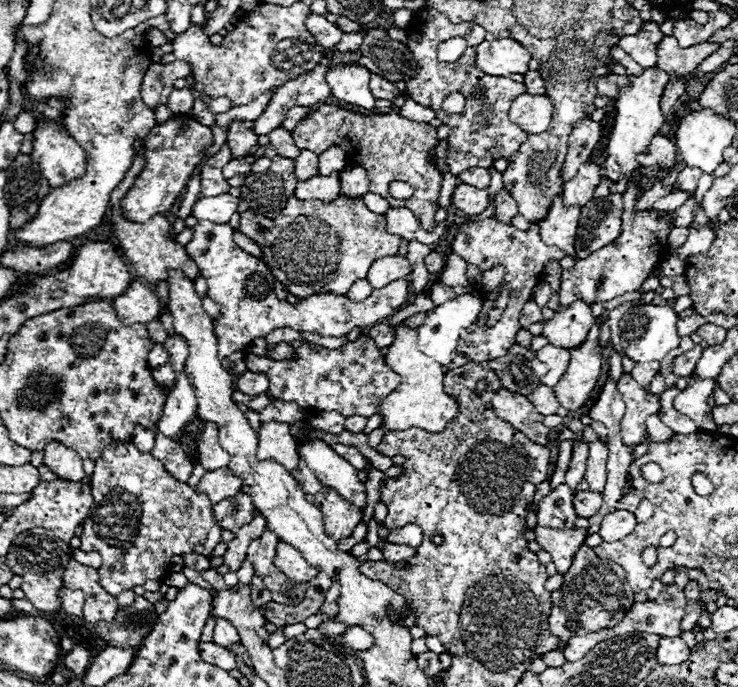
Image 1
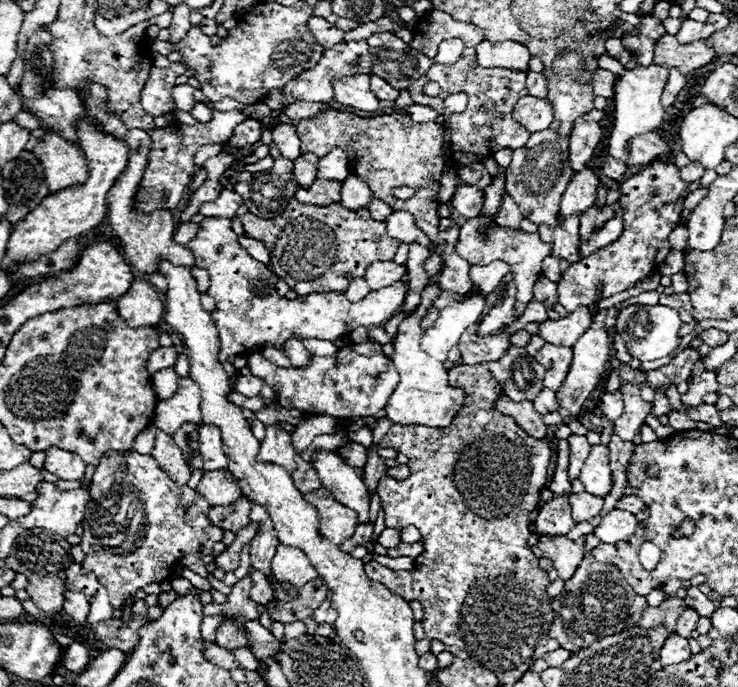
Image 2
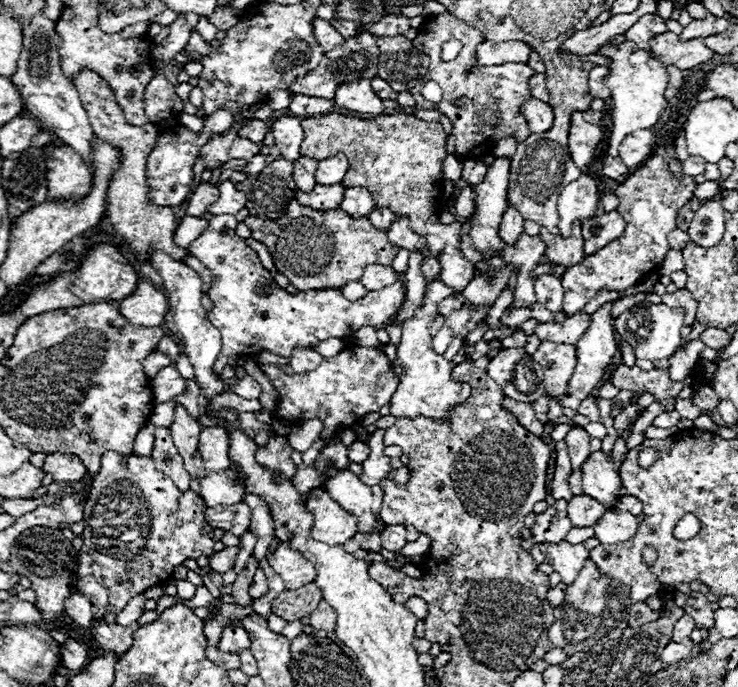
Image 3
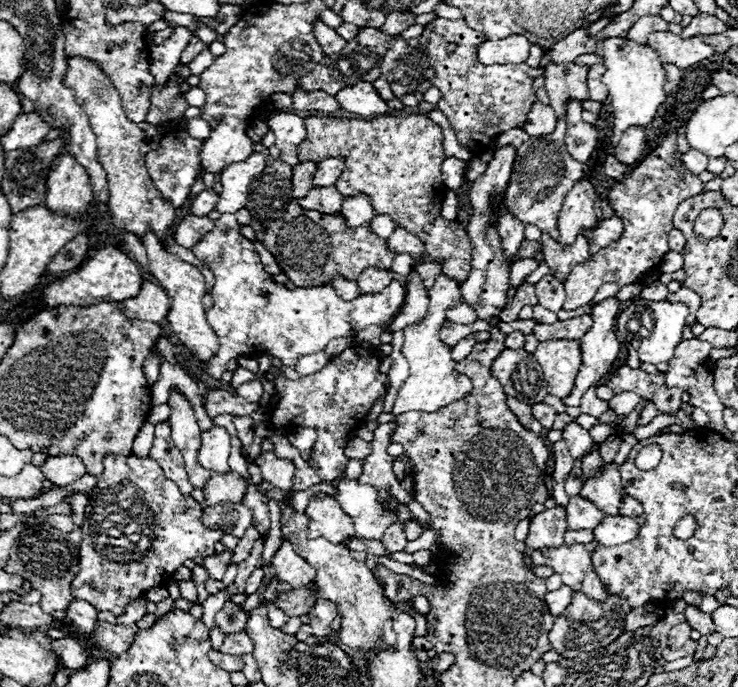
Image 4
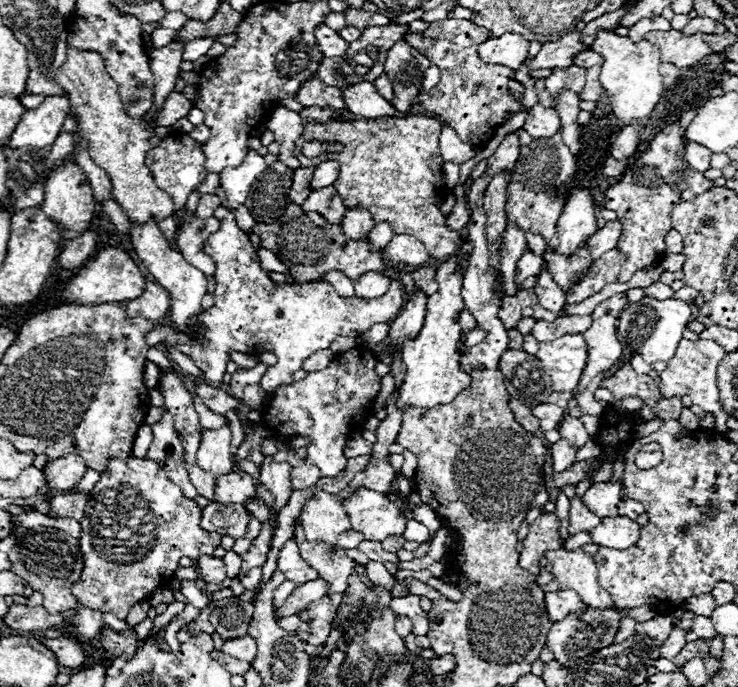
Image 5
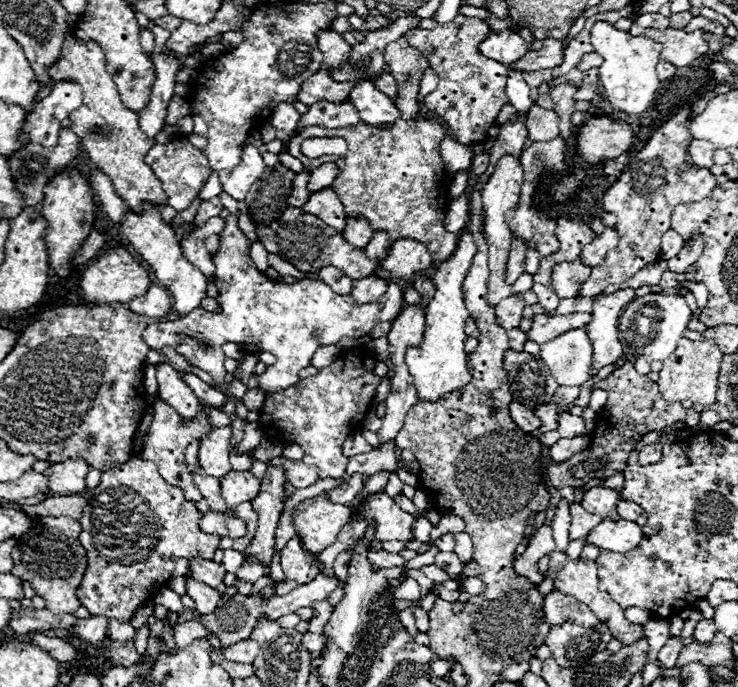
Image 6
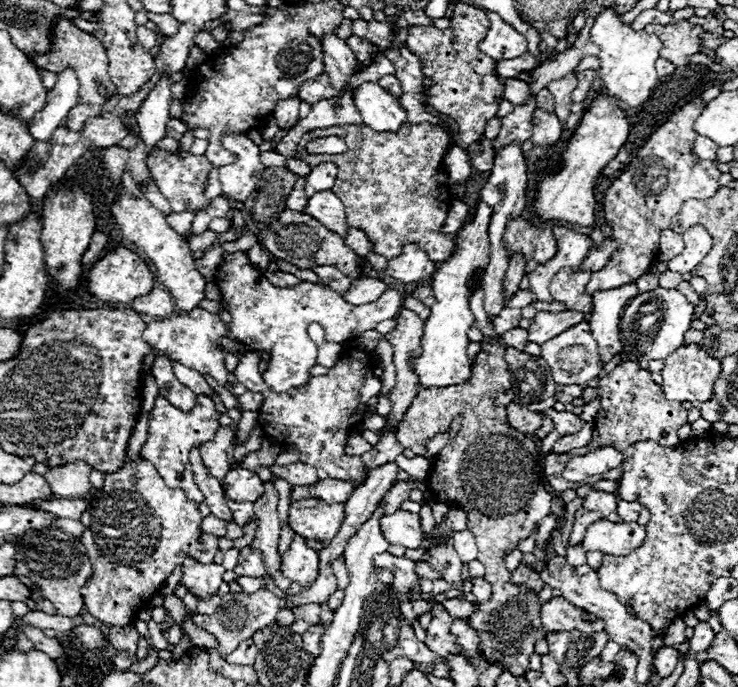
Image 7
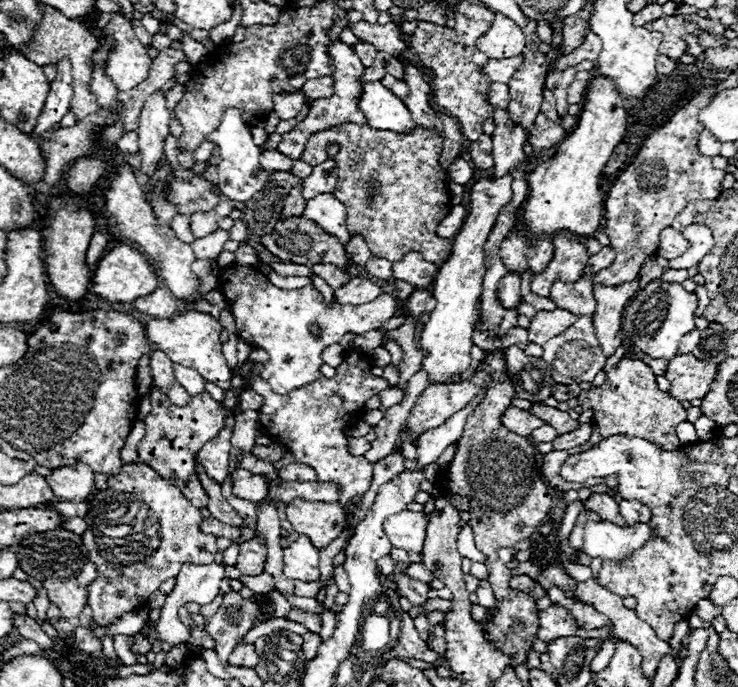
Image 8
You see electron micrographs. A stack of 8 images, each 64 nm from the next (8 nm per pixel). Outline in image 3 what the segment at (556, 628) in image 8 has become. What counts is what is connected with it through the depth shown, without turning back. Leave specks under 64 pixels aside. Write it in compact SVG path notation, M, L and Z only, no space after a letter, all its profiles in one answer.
M560 582L556 588L550 588L550 590L548 590L546 600L550 602L552 608L556 608L556 606L562 606L562 602L564 602L564 594L566 594L566 584Z

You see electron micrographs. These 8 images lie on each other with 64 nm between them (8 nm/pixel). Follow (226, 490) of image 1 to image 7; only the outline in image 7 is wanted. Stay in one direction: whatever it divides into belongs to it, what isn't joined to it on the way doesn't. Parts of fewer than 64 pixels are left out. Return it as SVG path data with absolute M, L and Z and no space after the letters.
M230 470L222 480L224 492L236 502L256 502L264 494L264 482L250 470Z

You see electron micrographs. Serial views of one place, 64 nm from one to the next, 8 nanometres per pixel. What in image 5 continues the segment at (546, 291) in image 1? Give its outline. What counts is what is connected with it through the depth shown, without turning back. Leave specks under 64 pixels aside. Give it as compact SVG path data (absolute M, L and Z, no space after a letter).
M546 262L542 264L542 272L538 274L536 286L534 286L534 294L538 296L538 304L550 312L560 312L560 308L564 306L564 292L554 284Z

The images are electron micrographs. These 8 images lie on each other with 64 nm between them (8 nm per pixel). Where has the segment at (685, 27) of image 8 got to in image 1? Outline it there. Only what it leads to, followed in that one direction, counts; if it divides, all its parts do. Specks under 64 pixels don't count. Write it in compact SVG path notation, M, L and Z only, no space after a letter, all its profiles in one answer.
M664 36L662 42L658 44L656 66L660 70L666 70L668 74L676 72L680 76L686 76L686 74L694 72L700 66L700 62L704 58L708 58L710 54L714 54L716 50L718 50L718 46L714 46L710 42L700 42L700 44L690 46L690 48L680 48L676 38Z

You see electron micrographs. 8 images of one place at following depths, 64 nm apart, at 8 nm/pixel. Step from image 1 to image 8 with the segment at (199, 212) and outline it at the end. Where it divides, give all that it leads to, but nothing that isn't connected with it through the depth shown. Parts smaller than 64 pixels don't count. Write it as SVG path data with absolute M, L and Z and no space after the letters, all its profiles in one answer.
M228 108L224 112L224 118L220 122L220 126L216 128L216 132L212 132L208 136L210 142L216 142L220 146L220 154L222 154L222 162L218 164L220 170L220 178L218 178L218 188L220 192L230 198L230 200L238 200L238 202L246 202L250 200L256 192L260 192L266 182L268 182L268 172L262 170L258 158L260 158L260 148L254 144L252 134L250 134L250 126L244 124L240 110L236 108Z

